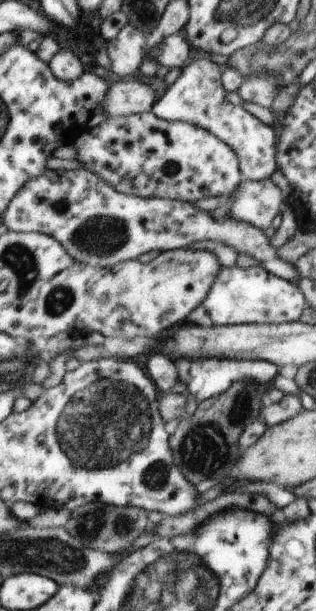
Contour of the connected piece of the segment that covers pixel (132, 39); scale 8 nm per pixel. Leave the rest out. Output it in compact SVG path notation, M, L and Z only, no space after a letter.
M127 23L115 38L107 42L111 72L123 77L137 74L146 42L146 34Z

